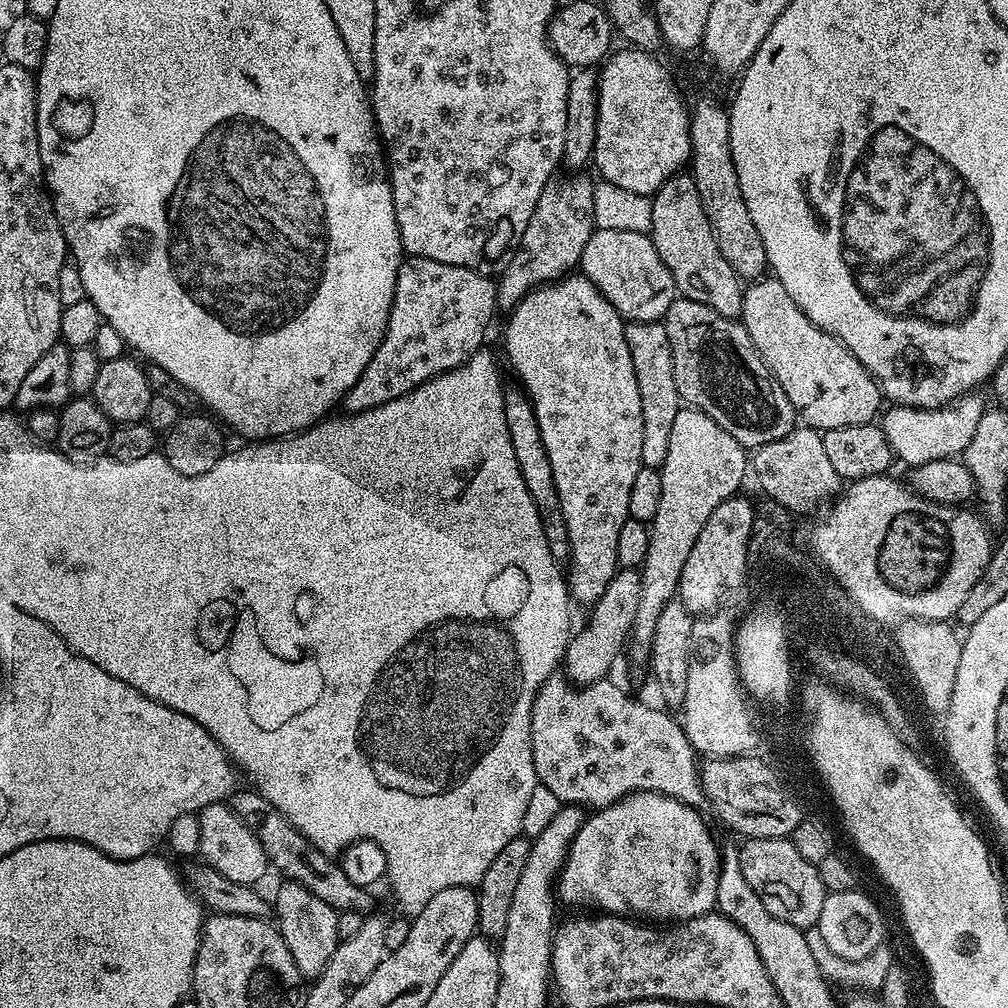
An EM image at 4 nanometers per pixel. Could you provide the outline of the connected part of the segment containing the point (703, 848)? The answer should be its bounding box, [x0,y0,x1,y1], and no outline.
[554,792,722,922]

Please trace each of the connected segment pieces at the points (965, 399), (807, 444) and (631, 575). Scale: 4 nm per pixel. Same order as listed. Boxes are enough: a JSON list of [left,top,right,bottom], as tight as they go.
[[882,390,986,466],[750,426,841,513],[562,568,642,686]]

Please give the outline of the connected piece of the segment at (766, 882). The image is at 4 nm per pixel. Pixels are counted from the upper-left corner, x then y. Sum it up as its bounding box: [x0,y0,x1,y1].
[739,838,826,929]

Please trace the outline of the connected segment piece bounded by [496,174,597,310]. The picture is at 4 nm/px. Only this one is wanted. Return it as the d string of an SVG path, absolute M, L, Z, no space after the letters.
M572 174L569 180L553 179L547 188L542 190L538 198L538 206L526 226L526 230L518 237L520 249L508 260L508 265L501 270L496 280L496 307L500 310L511 310L526 293L550 284L571 273L579 265L582 250L586 250L586 242L590 242L597 226L594 222L594 184L584 174Z

